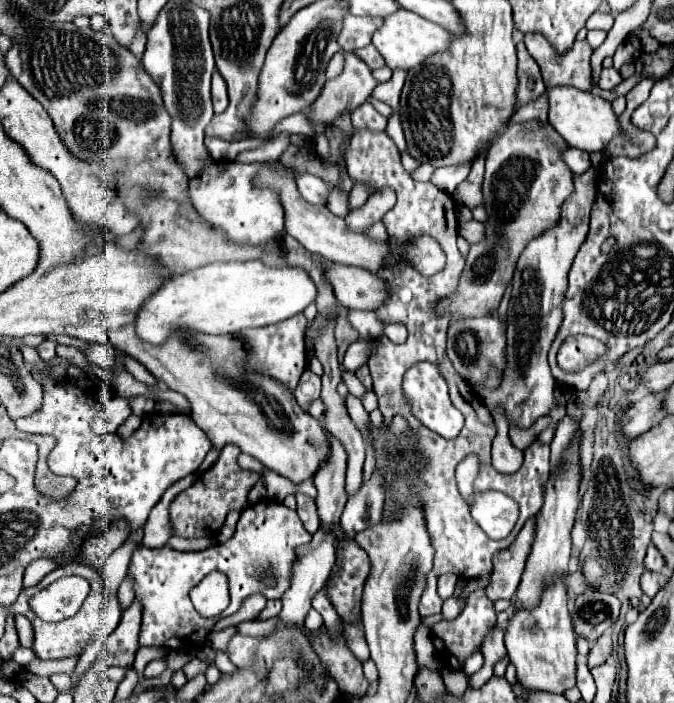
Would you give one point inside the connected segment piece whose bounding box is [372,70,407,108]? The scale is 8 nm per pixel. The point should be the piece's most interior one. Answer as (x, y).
(389, 92)

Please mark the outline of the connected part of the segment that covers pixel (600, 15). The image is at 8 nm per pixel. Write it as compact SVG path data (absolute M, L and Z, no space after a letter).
M594 12L588 22L586 28L600 28L600 30L610 30L614 24L614 16L610 12Z

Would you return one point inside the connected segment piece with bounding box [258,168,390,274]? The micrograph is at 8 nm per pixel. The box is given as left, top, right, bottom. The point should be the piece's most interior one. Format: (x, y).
(315, 227)

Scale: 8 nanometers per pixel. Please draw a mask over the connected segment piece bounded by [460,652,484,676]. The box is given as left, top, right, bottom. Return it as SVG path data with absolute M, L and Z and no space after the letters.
M474 652L466 662L464 662L464 666L460 668L466 676L472 676L474 672L478 672L480 668L482 668L482 664L484 664L484 658L482 658L482 654L480 652Z

